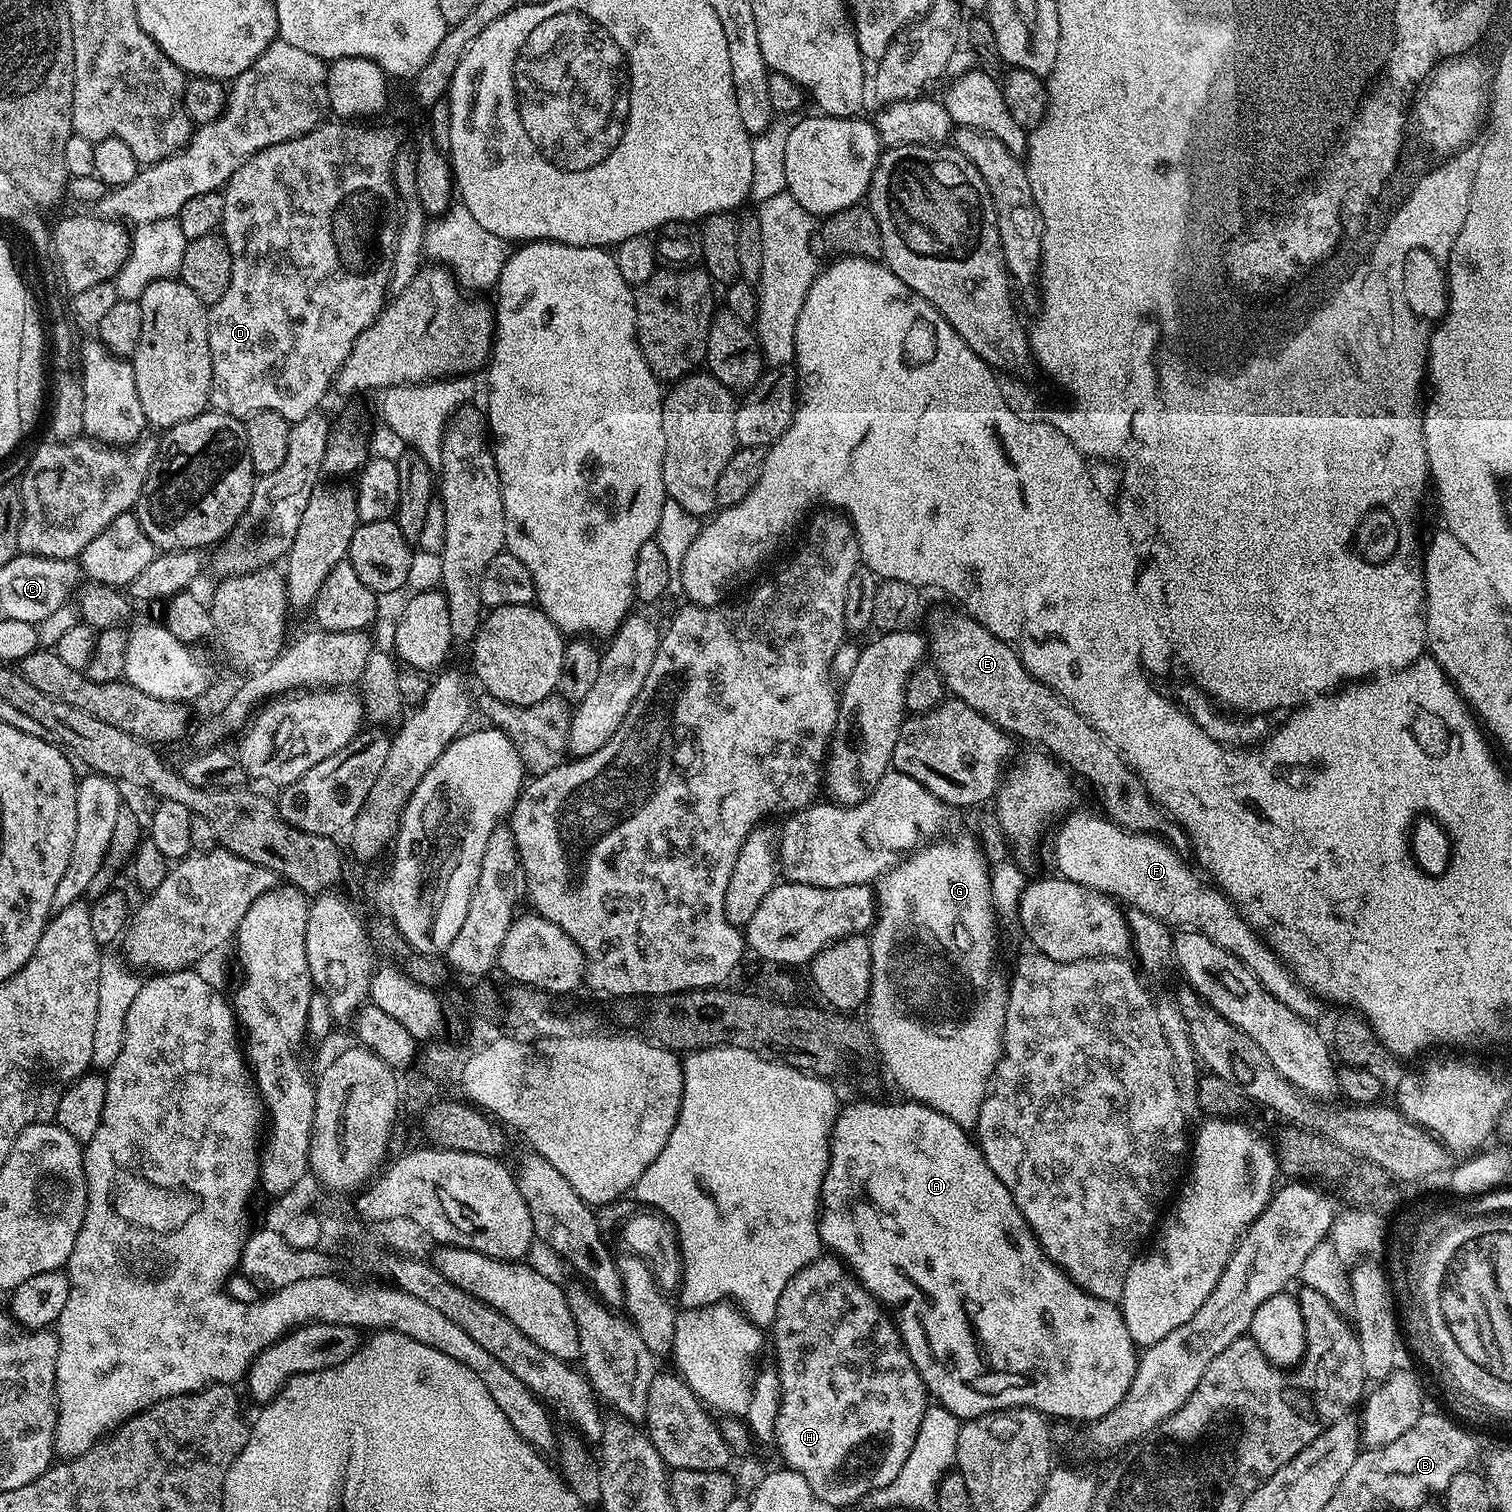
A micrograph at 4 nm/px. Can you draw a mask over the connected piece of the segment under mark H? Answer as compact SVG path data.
M821 1254L809 1262L790 1282L786 1282L786 1290L782 1290L782 1298L778 1298L776 1317L770 1325L770 1344L776 1347L776 1361L774 1367L780 1379L780 1405L778 1406L774 1445L780 1451L785 1465L806 1478L815 1499L822 1505L829 1504L832 1508L844 1508L847 1504L856 1504L863 1496L879 1493L881 1488L890 1486L898 1470L902 1470L902 1462L906 1462L906 1454L914 1444L922 1414L930 1403L929 1393L926 1391L922 1378L918 1374L914 1362L910 1362L908 1351L900 1340L900 1333L890 1319L889 1313L882 1307L880 1301L875 1300L867 1292L859 1280L848 1271L843 1260L831 1255Z

